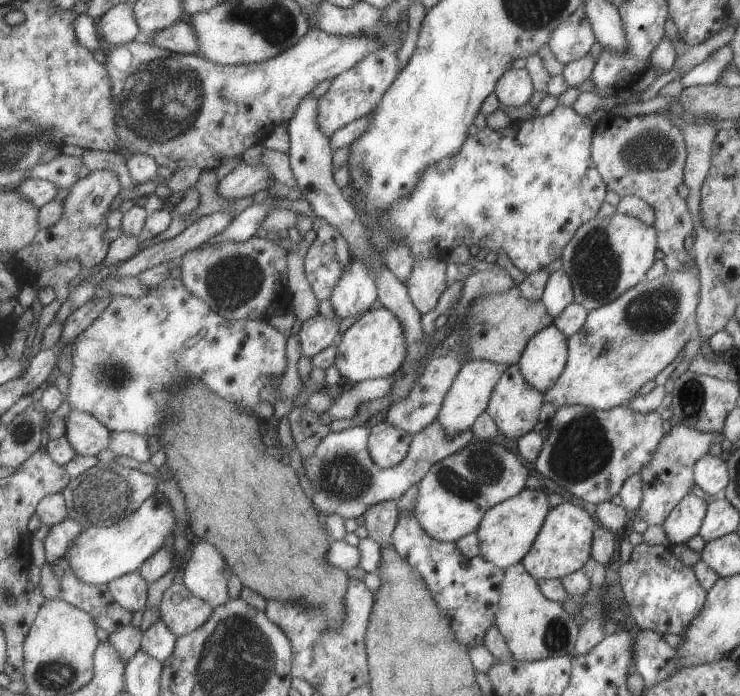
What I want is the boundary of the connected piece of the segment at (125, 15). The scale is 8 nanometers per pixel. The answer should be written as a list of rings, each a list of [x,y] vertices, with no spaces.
[[[128,2],[109,9],[99,18],[98,28],[106,47],[131,43],[140,39],[143,34],[135,18],[135,6]]]

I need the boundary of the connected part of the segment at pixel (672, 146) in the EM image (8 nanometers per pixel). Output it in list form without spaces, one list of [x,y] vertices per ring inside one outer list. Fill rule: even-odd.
[[[604,114],[602,120],[594,125],[590,154],[606,191],[614,192],[620,198],[635,196],[653,209],[655,220],[652,226],[657,234],[657,249],[663,253],[662,261],[667,270],[681,272],[685,264],[694,262],[693,256],[683,246],[685,238],[693,232],[692,216],[684,200],[677,195],[677,186],[683,181],[684,166],[687,162],[686,146],[681,130],[674,126],[665,114],[645,114],[631,118]]]

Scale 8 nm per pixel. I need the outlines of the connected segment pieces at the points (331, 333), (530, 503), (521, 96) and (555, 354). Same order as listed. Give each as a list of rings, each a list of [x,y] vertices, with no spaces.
[[[323,314],[313,316],[302,324],[298,333],[302,354],[311,360],[340,339],[341,322]]]
[[[523,488],[521,492],[511,496],[492,508],[489,508],[476,529],[479,555],[487,562],[491,562],[501,570],[507,569],[529,552],[545,518],[549,512],[547,495],[541,489],[529,490]]]
[[[509,68],[501,76],[494,87],[494,94],[499,104],[503,106],[519,107],[525,105],[534,89],[527,70]]]
[[[555,324],[531,336],[516,366],[523,380],[535,390],[545,392],[563,372],[567,360],[566,340]]]

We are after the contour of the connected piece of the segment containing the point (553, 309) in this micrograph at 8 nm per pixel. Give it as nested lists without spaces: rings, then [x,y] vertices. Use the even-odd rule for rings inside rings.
[[[562,269],[549,274],[540,300],[551,318],[559,316],[565,306],[574,302],[569,278]]]

